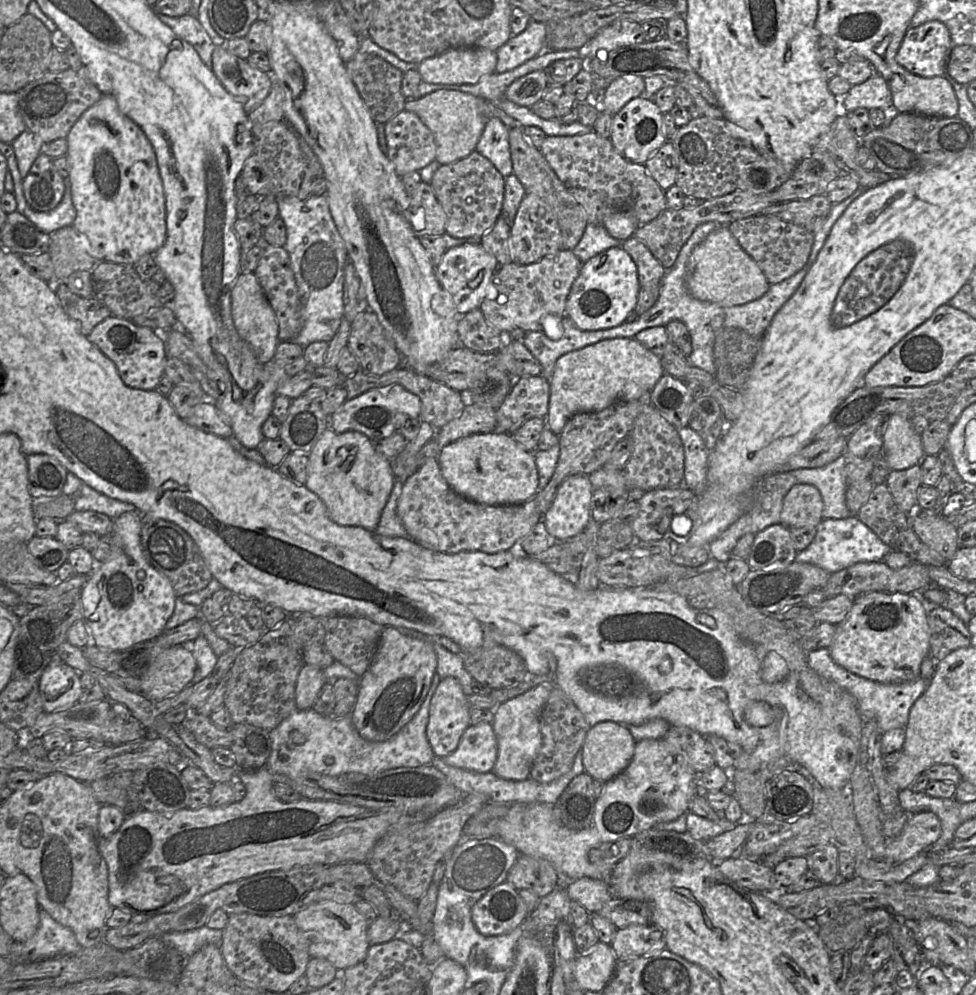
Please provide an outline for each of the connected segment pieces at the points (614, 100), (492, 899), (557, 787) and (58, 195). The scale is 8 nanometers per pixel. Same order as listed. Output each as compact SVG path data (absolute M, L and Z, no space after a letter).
M624 75L610 82L606 88L600 106L596 107L599 112L604 111L615 115L631 99L645 92L644 78L636 75Z
M504 881L486 892L472 907L472 921L487 936L501 935L517 928L530 914L518 890Z
M582 747L575 756L572 768L566 774L547 783L538 782L533 780L531 777L521 781L508 780L497 776L493 771L486 773L469 771L450 766L444 761L443 758L437 756L433 758L431 764L440 772L442 772L446 776L447 780L456 788L461 790L464 794L480 793L485 795L489 799L489 802L496 803L542 802L547 804L554 804L561 793L568 786L570 781L577 775L585 772L583 765Z
M41 152L23 179L24 197L31 209L46 212L62 200L66 180L55 170L53 159Z

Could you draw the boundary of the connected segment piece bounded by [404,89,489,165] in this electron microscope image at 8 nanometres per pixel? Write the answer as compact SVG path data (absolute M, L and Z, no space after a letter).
M441 89L406 101L404 109L415 113L433 133L437 146L435 159L441 165L453 163L475 150L489 119L479 111L479 99L462 91Z

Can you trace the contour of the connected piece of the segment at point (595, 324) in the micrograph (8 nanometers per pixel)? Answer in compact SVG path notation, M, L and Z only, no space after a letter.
M621 247L608 248L581 265L565 307L565 314L582 330L612 328L625 322L637 303L640 283L637 266Z

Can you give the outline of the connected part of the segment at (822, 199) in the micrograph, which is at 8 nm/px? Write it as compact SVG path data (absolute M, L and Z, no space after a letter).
M821 194L807 199L776 202L760 214L776 216L815 234L823 226L832 205L827 195Z

